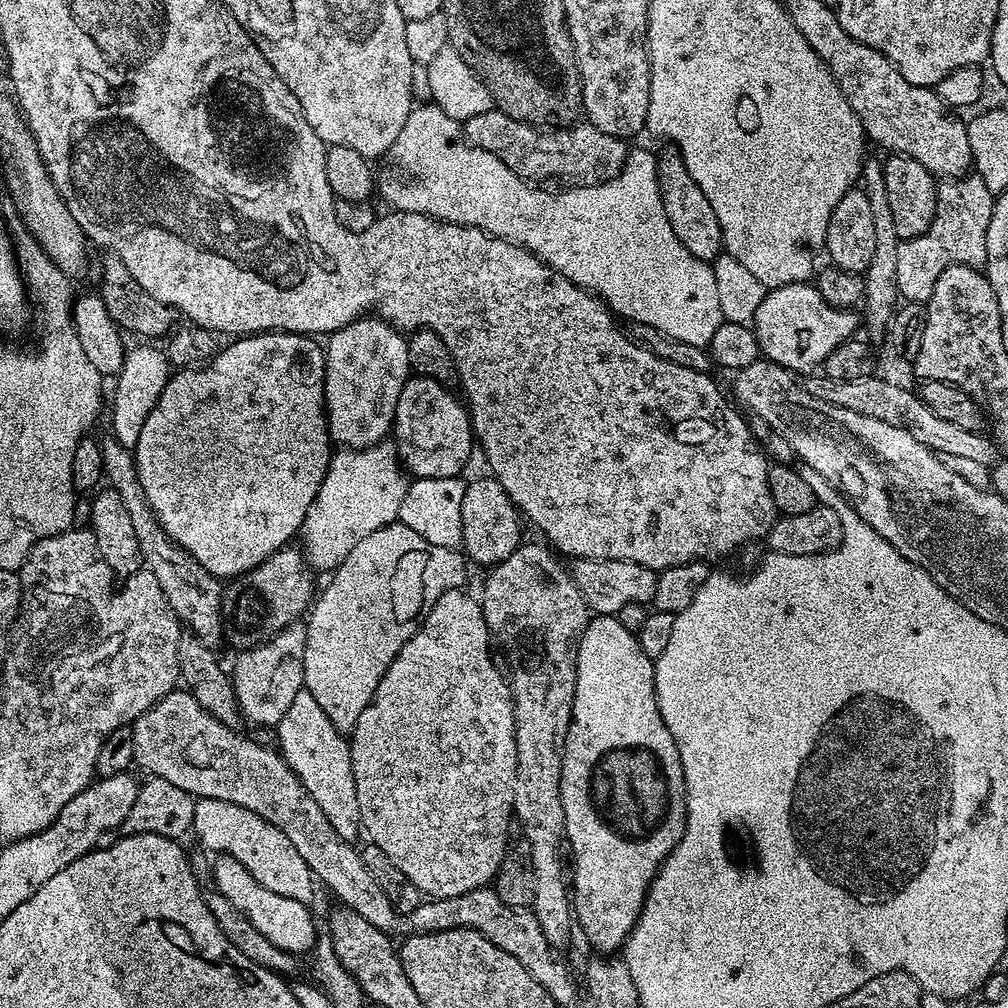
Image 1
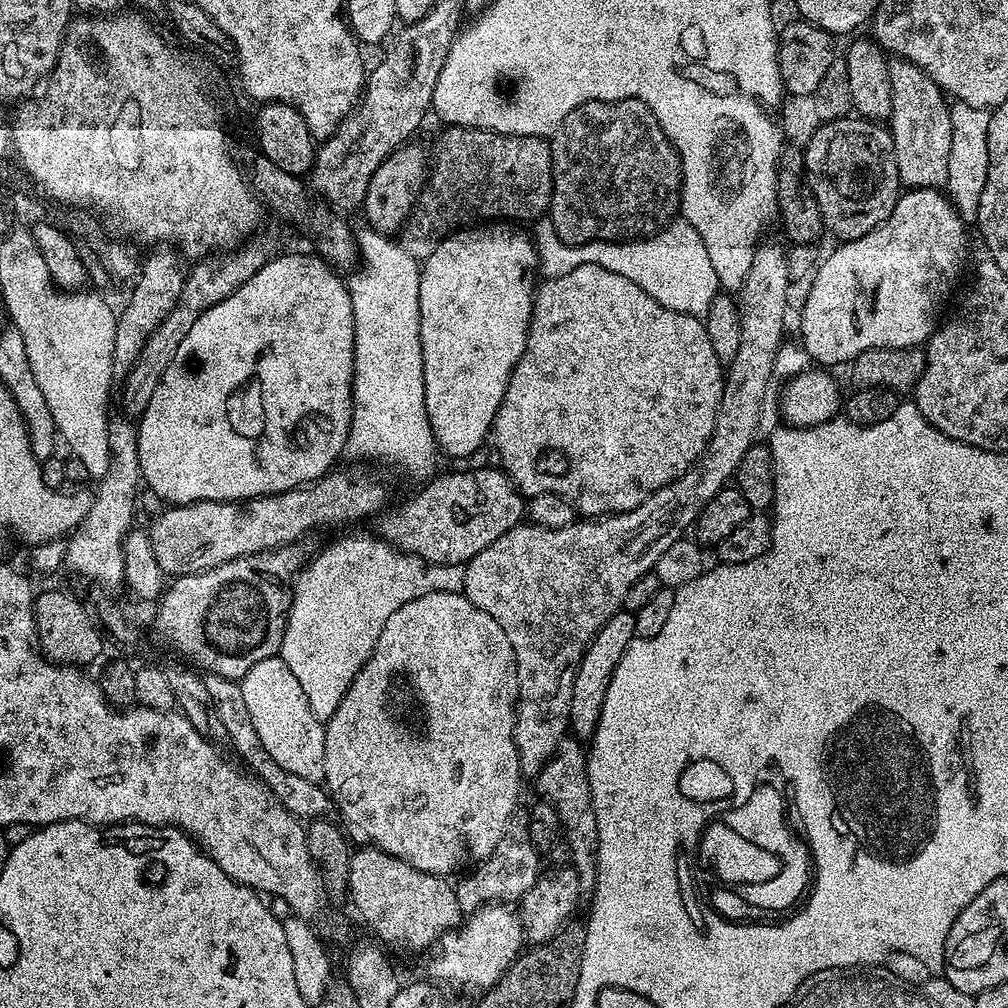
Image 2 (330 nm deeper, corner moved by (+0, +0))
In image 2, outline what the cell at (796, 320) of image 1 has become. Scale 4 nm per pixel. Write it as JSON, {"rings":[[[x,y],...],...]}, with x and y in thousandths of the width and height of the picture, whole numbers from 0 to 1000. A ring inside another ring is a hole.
{"rings":[[[907,187],[898,189],[893,197],[889,199],[887,208],[879,220],[875,220],[863,232],[859,232],[850,238],[839,238],[830,241],[829,247],[825,251],[818,253],[814,257],[804,281],[801,283],[802,295],[798,298],[798,307],[794,310],[794,333],[796,344],[807,358],[813,360],[813,363],[825,363],[821,361],[837,361],[848,357],[851,351],[855,351],[864,345],[908,345],[916,342],[919,337],[919,328],[917,329],[917,294],[921,294],[933,281],[937,274],[944,274],[956,262],[956,257],[960,254],[960,234],[956,231],[958,226],[957,219],[952,217],[944,205],[943,198],[936,189],[927,187]]]}

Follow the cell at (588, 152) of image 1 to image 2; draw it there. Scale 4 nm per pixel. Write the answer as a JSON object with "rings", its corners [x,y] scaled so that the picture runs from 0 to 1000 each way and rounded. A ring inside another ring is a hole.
{"rings":[[[444,125],[439,129],[441,131],[433,143],[433,155],[431,151],[421,187],[395,231],[395,240],[403,252],[418,260],[431,252],[433,245],[443,234],[455,230],[457,226],[473,220],[492,220],[497,216],[504,220],[531,219],[545,209],[548,201],[548,144],[541,136],[503,135],[497,131],[485,131],[482,127],[455,125]]]}

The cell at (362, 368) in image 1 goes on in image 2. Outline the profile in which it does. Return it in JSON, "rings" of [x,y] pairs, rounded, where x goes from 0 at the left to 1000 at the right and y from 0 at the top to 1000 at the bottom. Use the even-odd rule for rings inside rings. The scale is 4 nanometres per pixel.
{"rings":[[[406,141],[387,152],[379,161],[379,165],[371,169],[367,177],[367,185],[363,188],[359,211],[361,210],[362,216],[365,217],[362,218],[364,225],[382,232],[396,231],[404,220],[405,213],[409,211],[409,206],[417,194],[417,189],[421,187],[426,170],[426,152],[424,155],[413,141]]]}

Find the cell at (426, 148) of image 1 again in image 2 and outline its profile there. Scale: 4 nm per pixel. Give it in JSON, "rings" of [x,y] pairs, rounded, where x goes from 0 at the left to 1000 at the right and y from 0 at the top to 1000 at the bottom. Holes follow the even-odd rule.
{"rings":[[[678,216],[668,217],[666,222],[647,234],[622,240],[587,238],[583,242],[563,242],[552,231],[547,217],[537,217],[532,224],[532,256],[535,269],[541,275],[565,272],[565,268],[578,262],[592,262],[601,268],[609,268],[609,272],[617,272],[617,276],[625,276],[629,284],[641,288],[641,292],[657,304],[695,315],[700,313],[704,300],[715,289],[704,252],[700,252],[700,243],[692,228]]]}

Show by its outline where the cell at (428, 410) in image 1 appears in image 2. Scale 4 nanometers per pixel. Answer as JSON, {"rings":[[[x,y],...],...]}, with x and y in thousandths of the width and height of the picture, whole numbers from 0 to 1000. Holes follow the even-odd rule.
{"rings":[[[476,220],[471,224],[465,224],[463,226],[457,226],[455,230],[448,231],[447,234],[443,234],[437,243],[431,248],[431,252],[427,252],[419,259],[419,265],[417,268],[417,283],[415,284],[415,304],[417,305],[417,334],[419,335],[419,371],[421,372],[421,390],[423,391],[423,411],[427,415],[427,423],[429,424],[429,430],[433,436],[433,443],[438,449],[440,448],[444,452],[468,452],[476,443],[480,440],[480,436],[485,436],[486,430],[489,428],[492,412],[496,406],[496,400],[498,395],[502,391],[502,383],[506,379],[506,371],[510,367],[510,363],[518,355],[520,350],[520,344],[524,338],[524,321],[528,317],[528,295],[534,285],[534,259],[532,256],[532,244],[527,233],[524,234],[519,230],[519,225],[513,224],[508,220]]]}

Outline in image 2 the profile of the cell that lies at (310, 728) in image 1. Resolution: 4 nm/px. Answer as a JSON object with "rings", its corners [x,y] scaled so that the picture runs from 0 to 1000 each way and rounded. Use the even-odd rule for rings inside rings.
{"rings":[[[276,649],[250,661],[238,677],[260,739],[286,766],[318,777],[322,770],[322,719],[312,708],[300,681]]]}

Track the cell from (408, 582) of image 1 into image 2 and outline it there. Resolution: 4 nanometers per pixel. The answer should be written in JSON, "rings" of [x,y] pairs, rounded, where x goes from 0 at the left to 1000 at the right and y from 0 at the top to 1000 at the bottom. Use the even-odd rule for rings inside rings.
{"rings":[[[368,531],[345,532],[319,545],[299,563],[289,584],[290,602],[276,650],[296,673],[308,702],[320,716],[343,692],[343,685],[394,605],[428,587],[454,587],[460,582],[461,561],[432,560]]]}

